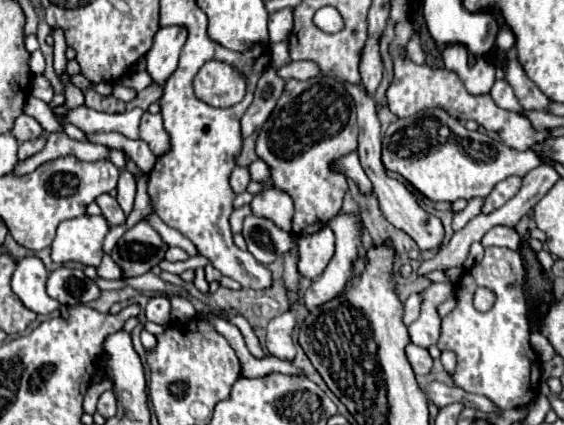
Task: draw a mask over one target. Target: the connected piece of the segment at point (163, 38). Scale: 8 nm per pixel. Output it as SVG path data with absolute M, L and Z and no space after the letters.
M164 27L158 29L152 49L146 53L146 71L156 85L164 85L178 67L180 51L186 43L186 29Z

